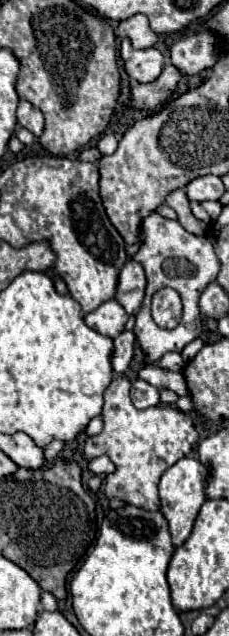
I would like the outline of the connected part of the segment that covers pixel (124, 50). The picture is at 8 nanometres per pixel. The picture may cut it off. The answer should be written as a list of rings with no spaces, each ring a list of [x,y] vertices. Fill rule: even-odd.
[[[123,39],[119,51],[125,71],[131,79],[137,79],[139,83],[149,83],[161,75],[165,59],[157,49],[133,49],[129,39]]]

